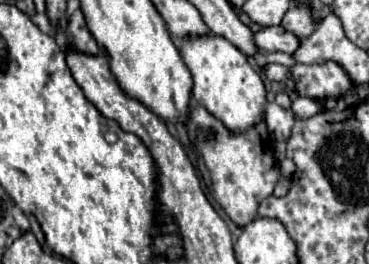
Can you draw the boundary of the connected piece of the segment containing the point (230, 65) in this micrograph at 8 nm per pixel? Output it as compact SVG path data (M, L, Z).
M204 35L204 37L184 37L182 39L182 59L192 73L194 89L192 97L198 105L206 107L210 115L220 119L232 133L248 131L264 119L266 107L266 87L256 69L246 61L246 55L234 47L224 37Z

